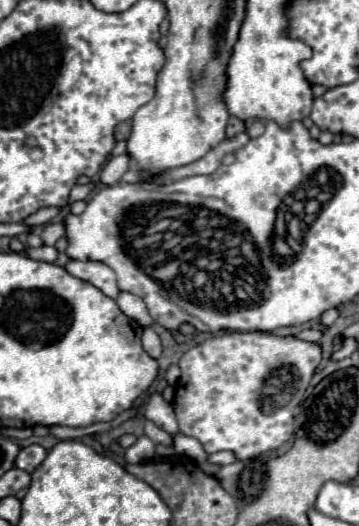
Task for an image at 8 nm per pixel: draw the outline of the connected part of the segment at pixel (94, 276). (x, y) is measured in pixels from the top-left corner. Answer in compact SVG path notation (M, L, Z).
M69 259L69 263L65 265L65 269L67 269L67 273L71 273L73 277L95 285L95 287L97 287L101 293L105 293L107 297L117 299L119 287L117 287L117 281L115 281L115 273L113 273L113 269L109 269L107 265L95 263L95 261L93 261L93 263L85 263L85 261Z

